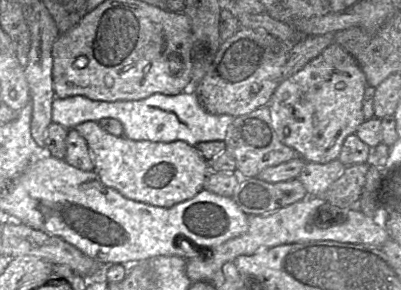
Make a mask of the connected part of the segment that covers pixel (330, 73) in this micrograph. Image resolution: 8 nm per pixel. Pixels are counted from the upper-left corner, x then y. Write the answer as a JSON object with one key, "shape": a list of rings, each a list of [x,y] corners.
{"shape":[[[332,43],[300,71],[283,80],[275,89],[269,107],[274,129],[285,145],[295,149],[305,162],[326,164],[338,159],[347,136],[363,123],[363,98],[367,80],[356,60],[340,45]]]}

